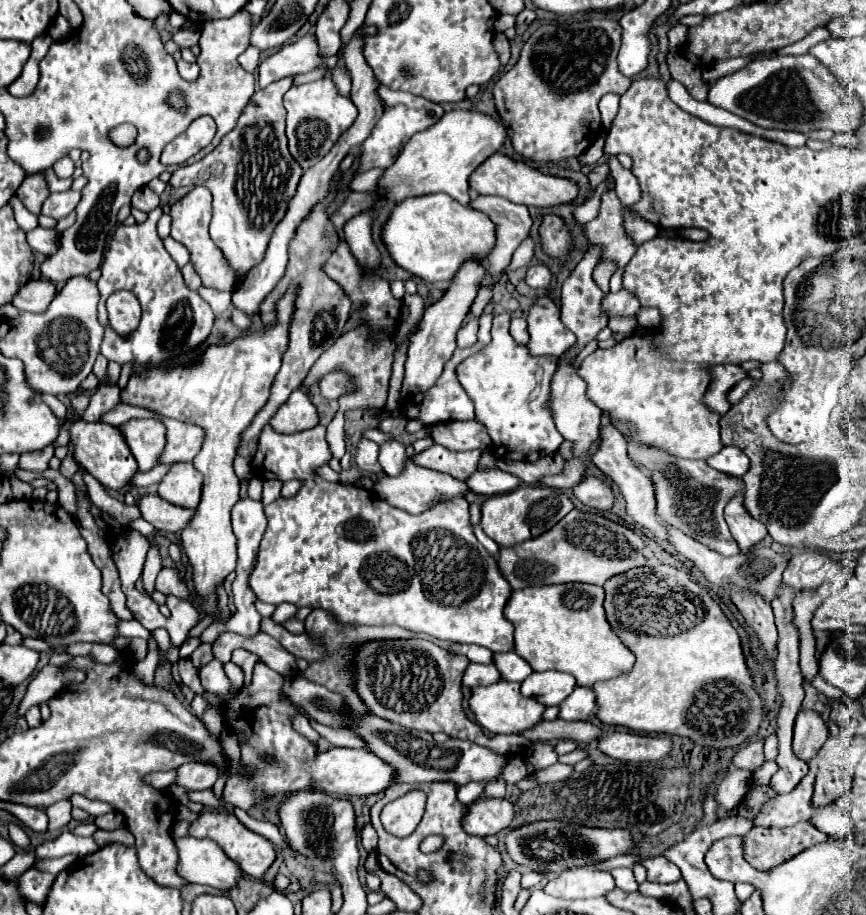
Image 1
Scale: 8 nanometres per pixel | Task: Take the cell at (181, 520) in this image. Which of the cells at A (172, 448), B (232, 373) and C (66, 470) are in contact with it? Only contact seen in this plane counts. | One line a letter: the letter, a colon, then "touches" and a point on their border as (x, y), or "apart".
A: apart
B: touches (188, 521)
C: apart

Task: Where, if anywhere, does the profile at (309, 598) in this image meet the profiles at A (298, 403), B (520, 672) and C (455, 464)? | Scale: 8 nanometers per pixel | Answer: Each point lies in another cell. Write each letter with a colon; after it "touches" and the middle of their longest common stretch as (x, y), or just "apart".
A: touches (291, 433)
B: touches (502, 652)
C: apart

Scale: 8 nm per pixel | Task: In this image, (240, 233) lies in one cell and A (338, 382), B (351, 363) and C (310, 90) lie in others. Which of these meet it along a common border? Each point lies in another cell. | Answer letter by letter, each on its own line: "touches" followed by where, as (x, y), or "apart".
A: apart
B: apart
C: touches (285, 132)

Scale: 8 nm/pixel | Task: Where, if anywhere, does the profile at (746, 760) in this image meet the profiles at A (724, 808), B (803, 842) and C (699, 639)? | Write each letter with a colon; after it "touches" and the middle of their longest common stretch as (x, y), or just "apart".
A: touches (740, 768)
B: apart
C: touches (748, 740)

